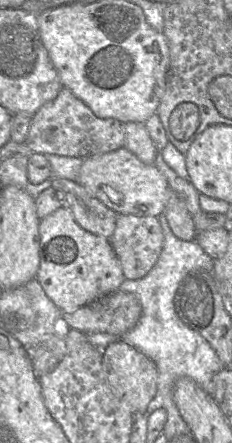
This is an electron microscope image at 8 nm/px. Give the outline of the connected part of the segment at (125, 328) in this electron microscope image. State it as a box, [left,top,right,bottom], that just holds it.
[63,290,142,337]

